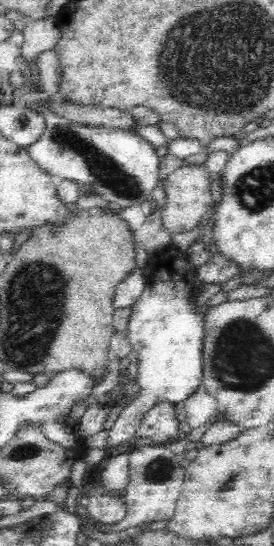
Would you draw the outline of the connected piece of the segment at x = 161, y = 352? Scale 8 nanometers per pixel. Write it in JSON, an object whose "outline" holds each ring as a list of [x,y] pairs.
{"outline":[[[172,241],[161,252],[149,254],[145,267],[139,271],[143,274],[144,290],[131,306],[125,331],[125,338],[137,357],[137,374],[131,396],[108,430],[107,446],[137,437],[149,411],[162,403],[183,405],[204,380],[203,346],[211,305],[207,301],[197,303],[197,297],[203,293],[206,280],[191,264],[187,252],[173,247]]]}

